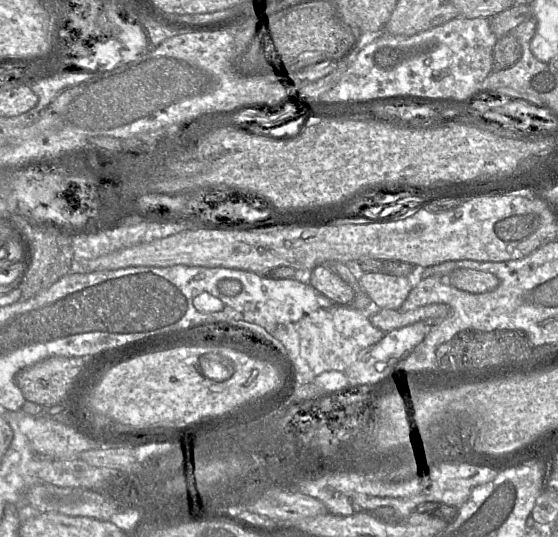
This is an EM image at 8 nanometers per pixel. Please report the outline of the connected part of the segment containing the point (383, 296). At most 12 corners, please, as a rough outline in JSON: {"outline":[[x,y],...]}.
{"outline":[[365,272],[360,285],[379,308],[398,310],[412,278]]}

